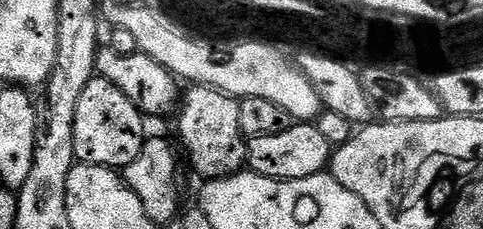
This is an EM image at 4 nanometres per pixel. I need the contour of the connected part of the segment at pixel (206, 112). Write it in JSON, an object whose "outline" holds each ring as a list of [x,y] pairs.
{"outline":[[[196,84],[185,89],[184,99],[177,109],[178,136],[186,147],[190,168],[203,181],[223,180],[246,168],[247,137],[240,130],[240,103],[214,88]]]}

